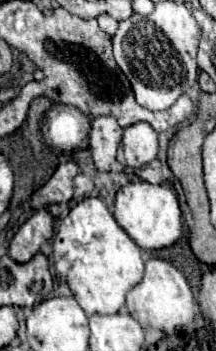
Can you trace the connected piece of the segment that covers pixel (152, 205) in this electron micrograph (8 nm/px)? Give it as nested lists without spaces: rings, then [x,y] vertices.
[[[131,182],[117,192],[115,212],[117,224],[131,236],[131,240],[141,250],[159,250],[173,246],[181,238],[181,210],[177,202],[177,194],[169,184],[153,186],[149,182]]]

